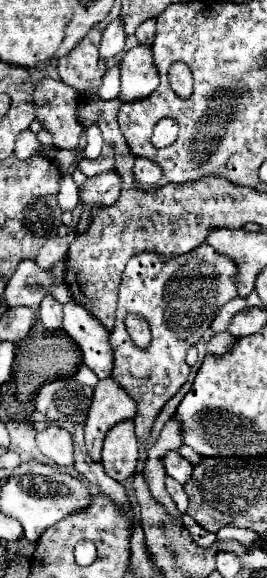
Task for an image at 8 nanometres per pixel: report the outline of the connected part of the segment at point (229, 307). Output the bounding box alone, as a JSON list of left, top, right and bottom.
[210,298,248,334]

